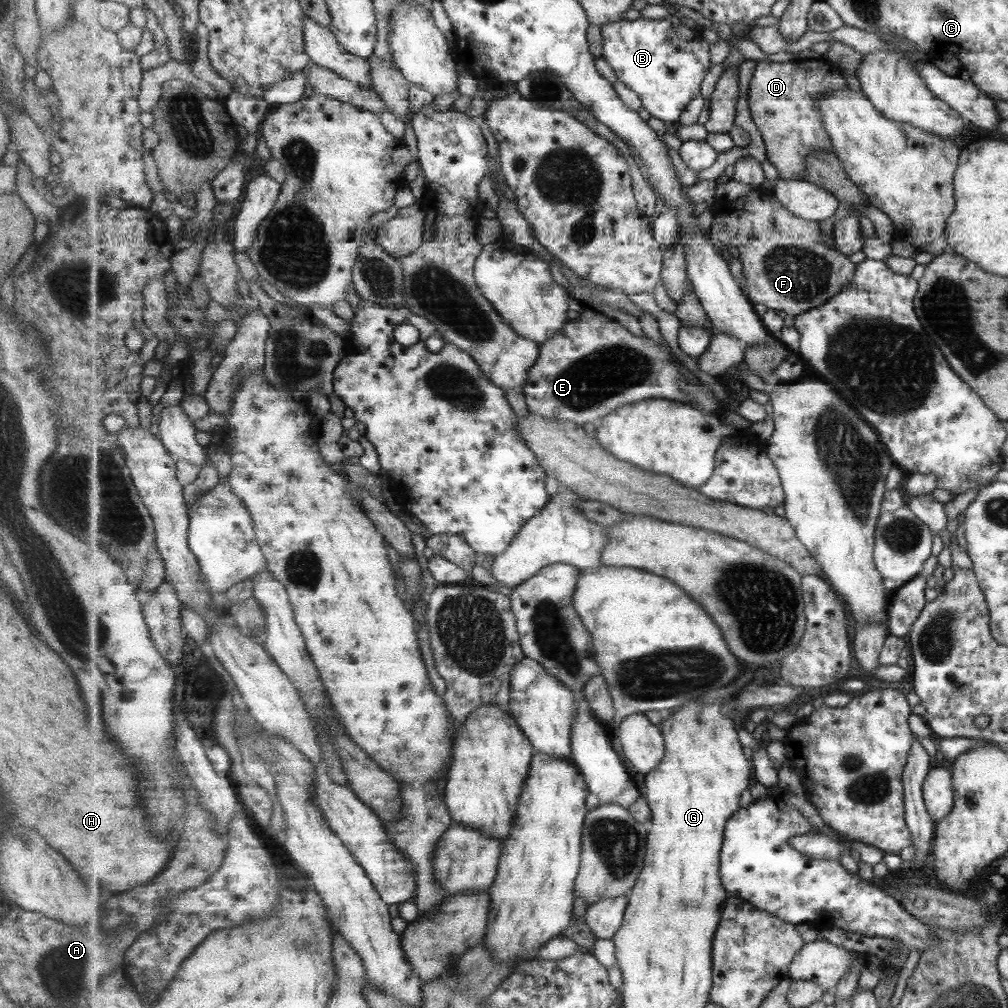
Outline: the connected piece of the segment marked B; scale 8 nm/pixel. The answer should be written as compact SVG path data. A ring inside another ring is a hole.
M669 14L658 20L643 18L641 16L635 20L621 19L619 22L606 24L605 26L603 26L602 34L603 58L613 68L615 74L617 75L617 79L623 82L628 88L636 92L636 94L642 101L644 108L653 117L665 122L671 122L678 125L681 115L683 114L683 112L685 112L685 109L689 106L689 103L693 102L693 100L695 100L695 98L697 98L701 94L701 84L703 84L703 80L705 80L705 76L707 76L709 68L711 68L712 44L711 42L709 42L709 40L707 40L707 37L702 34L701 28L699 26L689 28L689 26L681 24L681 20L679 20L676 15Z

